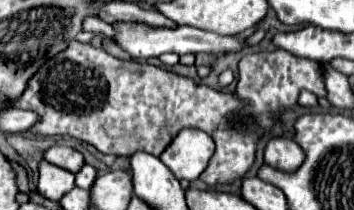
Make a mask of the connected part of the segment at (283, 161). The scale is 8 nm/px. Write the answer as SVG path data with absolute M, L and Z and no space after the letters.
M274 138L268 142L264 150L264 160L268 166L284 172L292 172L304 162L304 150L292 140L286 138Z

